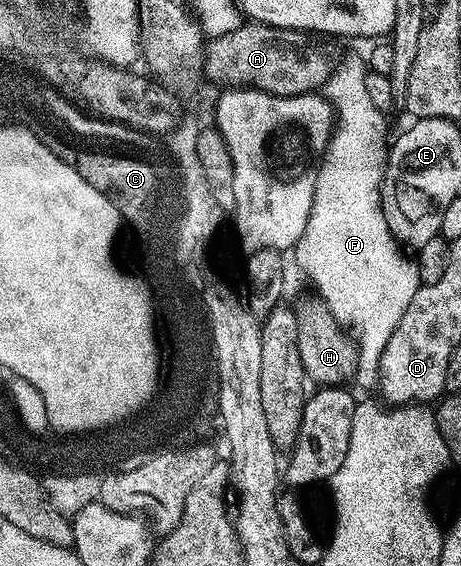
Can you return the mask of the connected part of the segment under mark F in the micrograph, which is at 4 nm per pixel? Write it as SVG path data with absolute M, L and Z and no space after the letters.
M349 55L341 64L330 70L323 84L323 95L335 116L335 130L328 136L327 146L320 156L315 181L315 193L307 229L291 255L297 258L301 271L317 286L320 298L328 305L329 311L342 327L351 332L357 345L356 382L373 387L377 381L378 362L383 349L391 339L399 317L411 305L418 287L422 286L416 262L401 256L402 244L389 231L387 217L381 208L381 176L385 174L387 139L385 143L386 116L375 105L371 105L363 77L367 64L357 55Z

